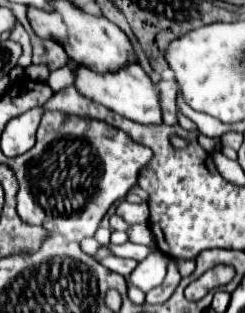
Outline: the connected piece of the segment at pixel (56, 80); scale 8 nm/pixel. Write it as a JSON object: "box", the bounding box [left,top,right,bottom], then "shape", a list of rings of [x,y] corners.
{"box":[46,61,76,91],"shape":[[[70,61],[70,63],[66,63],[64,67],[52,71],[46,83],[48,83],[54,91],[62,91],[62,89],[74,85],[74,79],[76,79],[76,65]]]}

